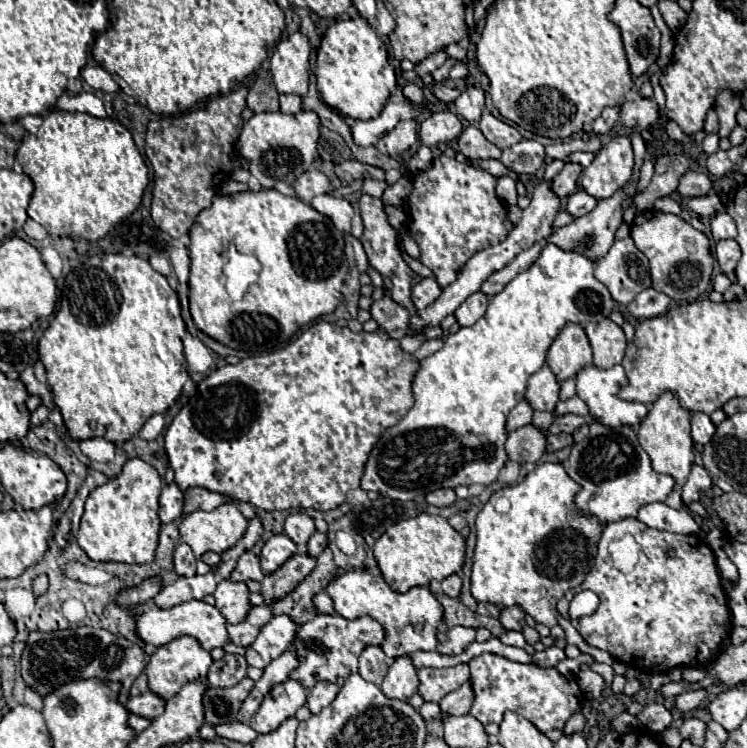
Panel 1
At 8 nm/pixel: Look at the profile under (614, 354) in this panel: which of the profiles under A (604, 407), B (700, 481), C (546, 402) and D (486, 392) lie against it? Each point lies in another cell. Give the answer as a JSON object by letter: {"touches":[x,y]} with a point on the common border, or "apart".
{"A":{"touches":[607,368]},"B":"apart","C":"apart","D":{"touches":[596,321]}}

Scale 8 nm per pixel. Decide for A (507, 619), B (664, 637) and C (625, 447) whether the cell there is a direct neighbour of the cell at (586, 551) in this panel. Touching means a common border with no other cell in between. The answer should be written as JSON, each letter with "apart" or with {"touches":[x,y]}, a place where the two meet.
{"A":{"touches":[516,605]},"B":{"touches":[586,575]},"C":{"touches":[577,494]}}

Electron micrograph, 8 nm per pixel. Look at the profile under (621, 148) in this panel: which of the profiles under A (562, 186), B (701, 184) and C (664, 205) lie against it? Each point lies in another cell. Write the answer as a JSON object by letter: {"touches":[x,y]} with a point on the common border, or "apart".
{"A":{"touches":[580,177]},"B":"apart","C":"apart"}

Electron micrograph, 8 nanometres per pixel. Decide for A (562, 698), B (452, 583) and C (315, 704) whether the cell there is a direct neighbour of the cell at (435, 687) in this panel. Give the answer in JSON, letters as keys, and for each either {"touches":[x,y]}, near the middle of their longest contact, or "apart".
{"A":{"touches":[469,671]},"B":"apart","C":"apart"}

